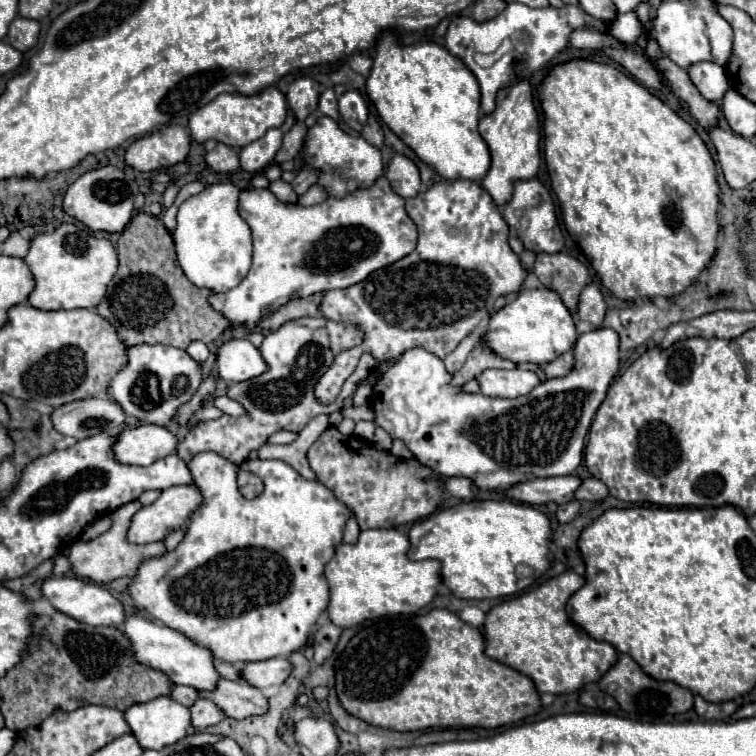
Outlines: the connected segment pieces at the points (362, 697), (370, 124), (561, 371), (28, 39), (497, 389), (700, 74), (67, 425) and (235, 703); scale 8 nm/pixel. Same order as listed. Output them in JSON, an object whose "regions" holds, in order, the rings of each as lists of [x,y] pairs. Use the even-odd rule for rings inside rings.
{"regions":[[[[432,608],[426,614],[386,616],[362,622],[348,640],[344,630],[334,654],[336,694],[352,716],[382,728],[416,732],[426,728],[498,728],[514,724],[540,710],[534,682],[484,654],[484,636],[478,628],[462,622],[456,614]]],[[[370,118],[362,130],[362,138],[366,138],[372,146],[376,148],[382,148],[382,140],[384,140],[384,132],[382,132],[382,126],[376,118]]],[[[572,352],[560,354],[558,358],[554,358],[554,362],[544,364],[544,374],[548,378],[556,378],[556,376],[566,376],[572,368]]],[[[16,16],[16,20],[10,24],[6,42],[16,50],[26,52],[38,42],[38,34],[40,34],[40,24],[36,20]]],[[[484,370],[480,376],[480,388],[484,396],[500,396],[500,398],[518,398],[528,394],[540,378],[530,370]]],[[[698,62],[688,68],[688,76],[698,92],[710,102],[722,102],[724,94],[732,88],[726,70],[716,62]]],[[[84,398],[54,408],[50,420],[60,434],[80,440],[94,434],[116,434],[126,416],[110,398]]],[[[222,678],[216,690],[210,690],[210,694],[206,694],[206,690],[200,690],[198,694],[200,698],[210,698],[226,716],[232,716],[232,718],[264,714],[268,708],[266,696],[258,688],[246,682],[234,682],[234,680]]]]}

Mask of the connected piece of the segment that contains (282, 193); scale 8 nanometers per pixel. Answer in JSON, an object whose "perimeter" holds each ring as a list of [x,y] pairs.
{"perimeter":[[[284,180],[270,182],[268,190],[270,190],[270,192],[272,192],[280,202],[284,202],[284,204],[296,204],[296,200],[298,200],[298,196],[294,194],[292,186],[290,186],[288,182],[284,182]]]}

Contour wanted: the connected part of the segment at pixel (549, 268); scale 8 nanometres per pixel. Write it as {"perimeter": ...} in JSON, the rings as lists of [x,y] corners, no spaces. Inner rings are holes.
{"perimeter":[[[564,252],[538,254],[534,274],[546,288],[554,290],[562,298],[562,302],[572,314],[578,310],[580,292],[592,282],[588,268],[580,260]]]}

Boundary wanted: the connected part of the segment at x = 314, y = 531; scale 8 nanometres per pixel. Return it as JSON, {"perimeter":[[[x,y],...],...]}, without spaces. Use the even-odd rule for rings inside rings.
{"perimeter":[[[202,452],[202,454],[196,454],[188,462],[188,470],[194,478],[194,486],[202,494],[202,504],[198,506],[198,510],[194,510],[194,514],[190,518],[190,526],[186,530],[182,542],[172,552],[166,552],[158,558],[148,558],[148,560],[140,562],[136,576],[128,584],[128,594],[134,600],[134,608],[150,614],[150,618],[156,618],[156,620],[164,622],[168,628],[186,634],[186,638],[190,638],[192,642],[198,642],[198,646],[206,646],[214,654],[214,658],[218,658],[222,662],[238,664],[238,662],[252,662],[252,660],[268,660],[268,658],[274,658],[274,656],[288,656],[294,650],[300,650],[308,640],[310,628],[316,624],[318,616],[328,606],[328,584],[326,584],[326,578],[324,578],[324,564],[334,556],[334,544],[342,542],[342,530],[344,530],[346,518],[352,512],[342,502],[338,502],[334,498],[334,494],[324,484],[320,484],[318,480],[304,480],[292,466],[288,466],[282,460],[250,458],[242,466],[236,466],[236,464],[228,462],[226,458],[214,454],[214,452]],[[236,468],[248,468],[252,474],[262,478],[264,492],[258,498],[246,500],[242,494],[238,494]]]}

